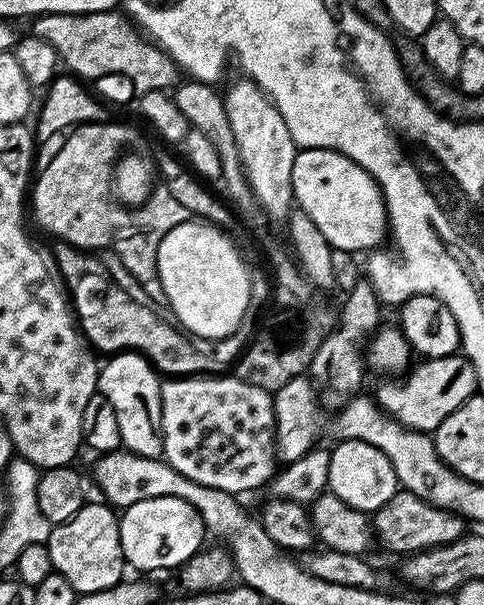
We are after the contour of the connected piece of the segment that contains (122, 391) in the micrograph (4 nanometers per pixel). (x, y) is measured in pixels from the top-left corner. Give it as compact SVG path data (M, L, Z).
M126 351L111 356L108 364L100 367L99 394L110 401L118 417L118 433L122 433L123 450L138 457L159 459L164 453L164 430L162 429L161 376L143 355Z

